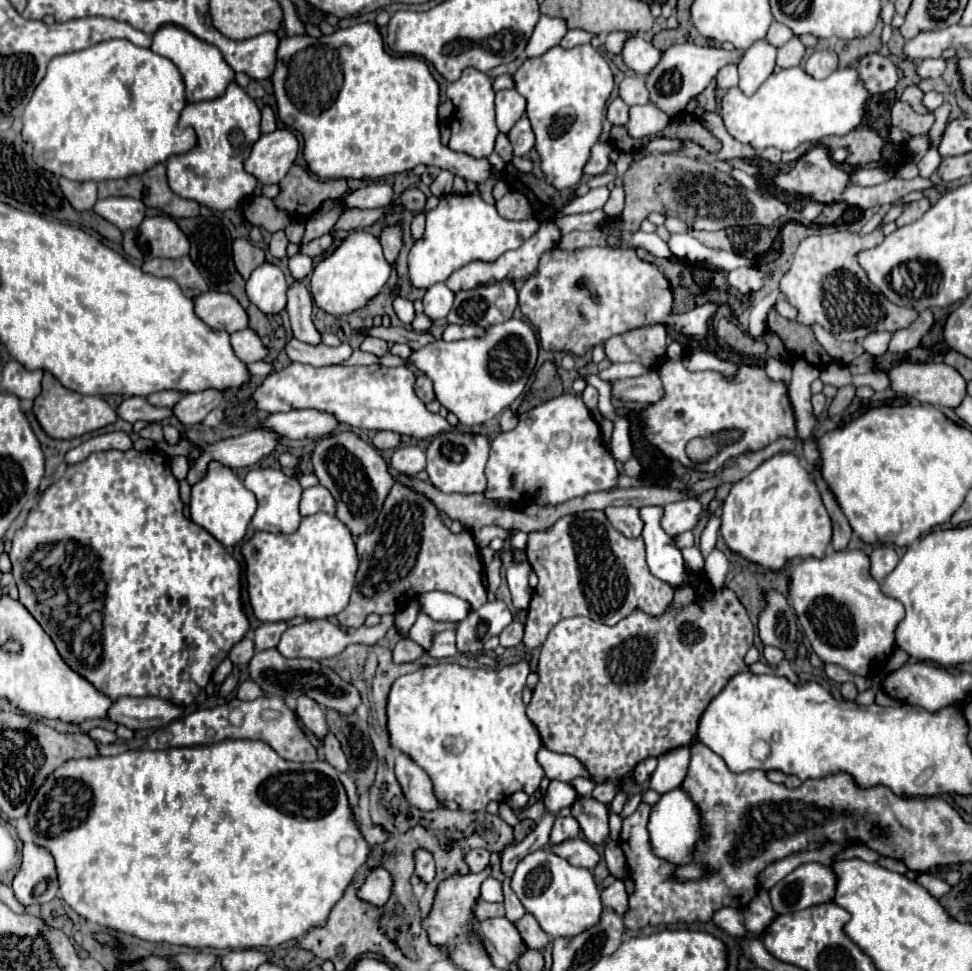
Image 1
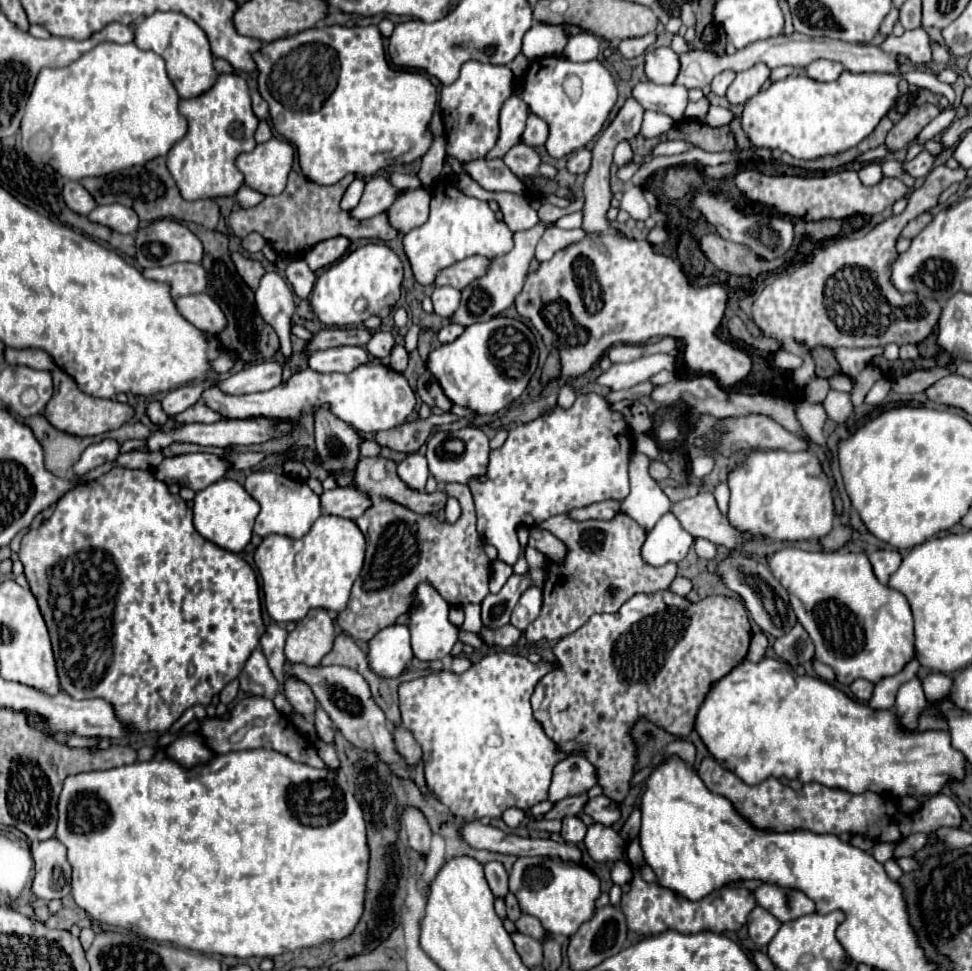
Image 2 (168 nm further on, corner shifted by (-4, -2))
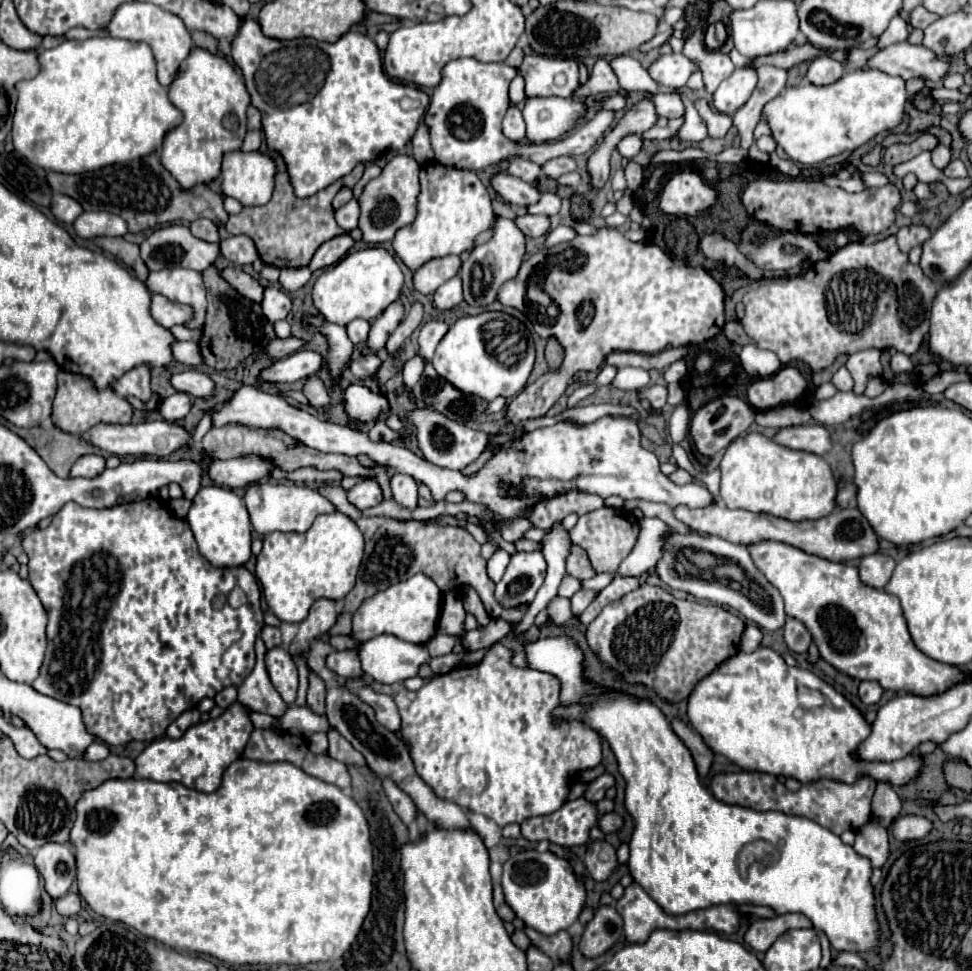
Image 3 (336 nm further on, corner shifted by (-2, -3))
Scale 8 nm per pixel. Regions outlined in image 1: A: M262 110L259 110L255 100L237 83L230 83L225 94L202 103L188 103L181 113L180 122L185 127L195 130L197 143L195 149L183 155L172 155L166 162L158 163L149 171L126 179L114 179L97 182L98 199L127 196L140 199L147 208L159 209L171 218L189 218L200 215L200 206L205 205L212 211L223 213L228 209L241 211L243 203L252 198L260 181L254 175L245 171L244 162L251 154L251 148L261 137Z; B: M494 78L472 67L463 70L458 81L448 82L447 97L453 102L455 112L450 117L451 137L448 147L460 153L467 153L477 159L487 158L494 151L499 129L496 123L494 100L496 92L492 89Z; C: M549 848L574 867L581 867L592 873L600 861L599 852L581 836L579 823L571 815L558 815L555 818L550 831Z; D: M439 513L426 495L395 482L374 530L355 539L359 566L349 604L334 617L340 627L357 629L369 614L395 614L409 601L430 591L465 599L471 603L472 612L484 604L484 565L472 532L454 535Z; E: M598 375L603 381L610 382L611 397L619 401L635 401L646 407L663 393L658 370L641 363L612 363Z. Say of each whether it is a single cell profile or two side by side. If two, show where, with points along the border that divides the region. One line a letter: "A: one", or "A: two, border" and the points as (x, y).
A: two, border (166, 164), (165, 174), (168, 186), (176, 194), (194, 200), (199, 206)
B: one
C: two, border (580, 835), (564, 840), (549, 846)
D: one
E: two, border (650, 369), (636, 376), (619, 378), (610, 382)

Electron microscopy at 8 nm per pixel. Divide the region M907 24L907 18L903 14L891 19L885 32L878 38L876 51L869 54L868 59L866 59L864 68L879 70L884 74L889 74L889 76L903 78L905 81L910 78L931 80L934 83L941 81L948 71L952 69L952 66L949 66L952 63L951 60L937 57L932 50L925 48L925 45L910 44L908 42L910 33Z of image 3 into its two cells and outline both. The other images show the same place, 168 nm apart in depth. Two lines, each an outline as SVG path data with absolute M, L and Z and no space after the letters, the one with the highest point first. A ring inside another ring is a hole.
M903 14L891 19L885 32L878 38L876 49L886 48L886 46L891 46L892 44L908 41L910 33L907 29L907 24L907 18Z
M903 41L876 49L874 53L869 54L864 68L879 70L905 81L910 78L921 78L935 83L941 81L952 69L952 66L949 66L951 63L947 58L937 57L932 50L925 48L925 45Z

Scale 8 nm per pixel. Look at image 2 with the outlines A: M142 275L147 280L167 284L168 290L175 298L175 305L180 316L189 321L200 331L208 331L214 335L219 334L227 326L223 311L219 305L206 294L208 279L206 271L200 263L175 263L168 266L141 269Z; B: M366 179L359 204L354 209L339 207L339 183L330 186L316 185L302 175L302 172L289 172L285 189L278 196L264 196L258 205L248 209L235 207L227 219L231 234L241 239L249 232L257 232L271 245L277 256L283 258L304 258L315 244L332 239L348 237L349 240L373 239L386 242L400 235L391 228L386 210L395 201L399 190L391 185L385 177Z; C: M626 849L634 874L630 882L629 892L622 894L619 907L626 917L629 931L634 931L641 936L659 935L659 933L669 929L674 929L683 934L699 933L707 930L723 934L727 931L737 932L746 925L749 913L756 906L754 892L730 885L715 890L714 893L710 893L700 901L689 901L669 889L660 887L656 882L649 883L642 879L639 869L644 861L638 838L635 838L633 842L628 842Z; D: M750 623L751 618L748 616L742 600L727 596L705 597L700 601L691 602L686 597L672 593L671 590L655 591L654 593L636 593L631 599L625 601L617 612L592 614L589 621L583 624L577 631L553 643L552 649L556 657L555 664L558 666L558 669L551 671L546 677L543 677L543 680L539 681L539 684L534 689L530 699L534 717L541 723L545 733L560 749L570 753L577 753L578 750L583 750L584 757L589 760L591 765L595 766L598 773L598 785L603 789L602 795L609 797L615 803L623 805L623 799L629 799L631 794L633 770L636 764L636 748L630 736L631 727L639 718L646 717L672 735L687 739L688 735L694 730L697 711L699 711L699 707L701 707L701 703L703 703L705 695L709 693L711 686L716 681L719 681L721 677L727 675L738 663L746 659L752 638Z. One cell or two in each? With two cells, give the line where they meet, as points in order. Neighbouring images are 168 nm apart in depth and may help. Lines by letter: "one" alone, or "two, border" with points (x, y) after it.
A: two, border (205, 293), (186, 294), (175, 298)
B: two, border (349, 210), (349, 213), (358, 219), (372, 217), (376, 213), (385, 212)
C: one
D: one

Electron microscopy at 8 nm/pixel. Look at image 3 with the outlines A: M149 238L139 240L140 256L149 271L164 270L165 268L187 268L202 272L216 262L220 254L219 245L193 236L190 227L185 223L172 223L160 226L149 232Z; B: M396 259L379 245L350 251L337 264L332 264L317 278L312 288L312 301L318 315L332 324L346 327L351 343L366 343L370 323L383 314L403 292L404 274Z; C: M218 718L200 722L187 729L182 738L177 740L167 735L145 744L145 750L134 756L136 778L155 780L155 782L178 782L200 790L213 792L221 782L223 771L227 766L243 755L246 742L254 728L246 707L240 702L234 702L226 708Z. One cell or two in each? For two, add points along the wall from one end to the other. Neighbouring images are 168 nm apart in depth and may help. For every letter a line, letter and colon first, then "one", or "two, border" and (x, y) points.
A: one
B: two, border (370, 322), (362, 317), (356, 317), (346, 327)
C: one

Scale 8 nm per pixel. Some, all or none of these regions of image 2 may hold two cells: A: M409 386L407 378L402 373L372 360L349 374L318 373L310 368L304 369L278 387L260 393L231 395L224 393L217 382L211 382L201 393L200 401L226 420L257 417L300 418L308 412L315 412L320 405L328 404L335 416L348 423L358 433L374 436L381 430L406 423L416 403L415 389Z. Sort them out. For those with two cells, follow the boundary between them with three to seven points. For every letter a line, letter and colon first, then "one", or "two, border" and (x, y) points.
A: one

